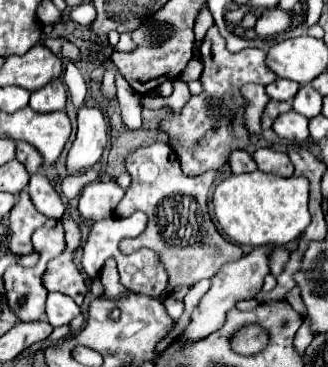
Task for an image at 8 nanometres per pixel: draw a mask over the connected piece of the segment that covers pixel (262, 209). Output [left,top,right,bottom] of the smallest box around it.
[213,171,311,245]

